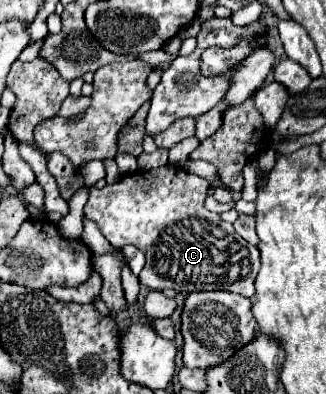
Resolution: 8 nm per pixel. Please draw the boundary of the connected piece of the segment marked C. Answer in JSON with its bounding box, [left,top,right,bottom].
[85,164,261,298]

